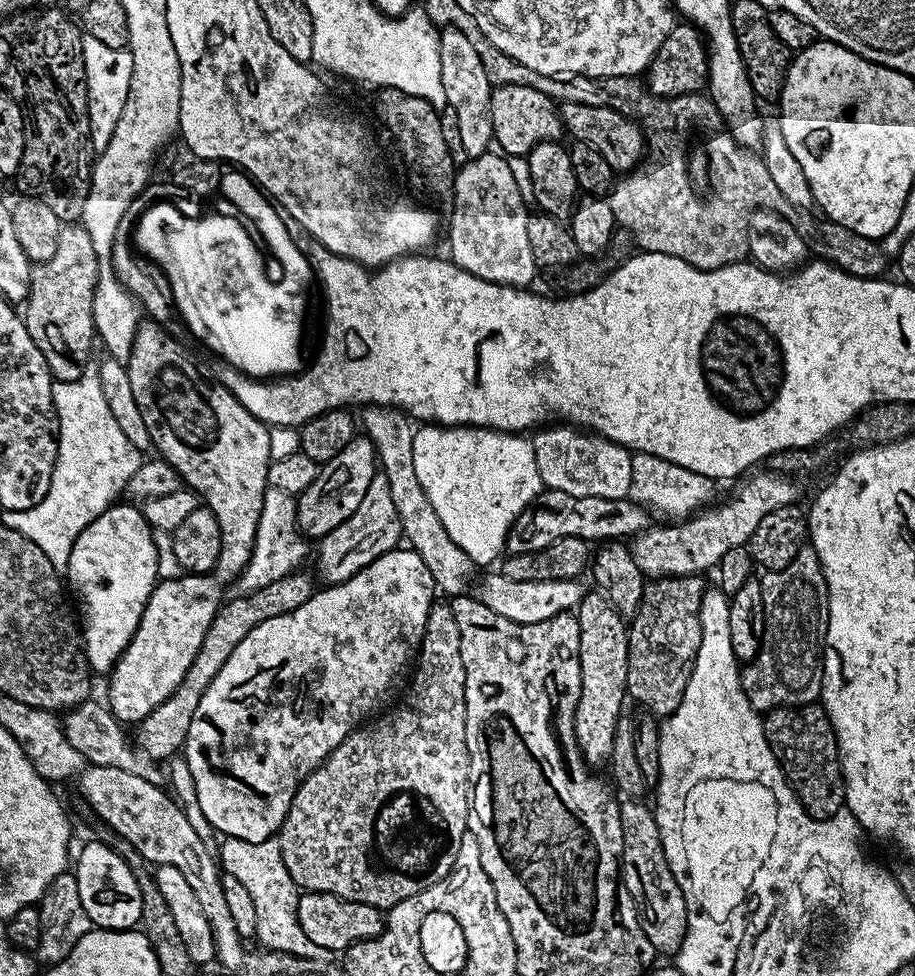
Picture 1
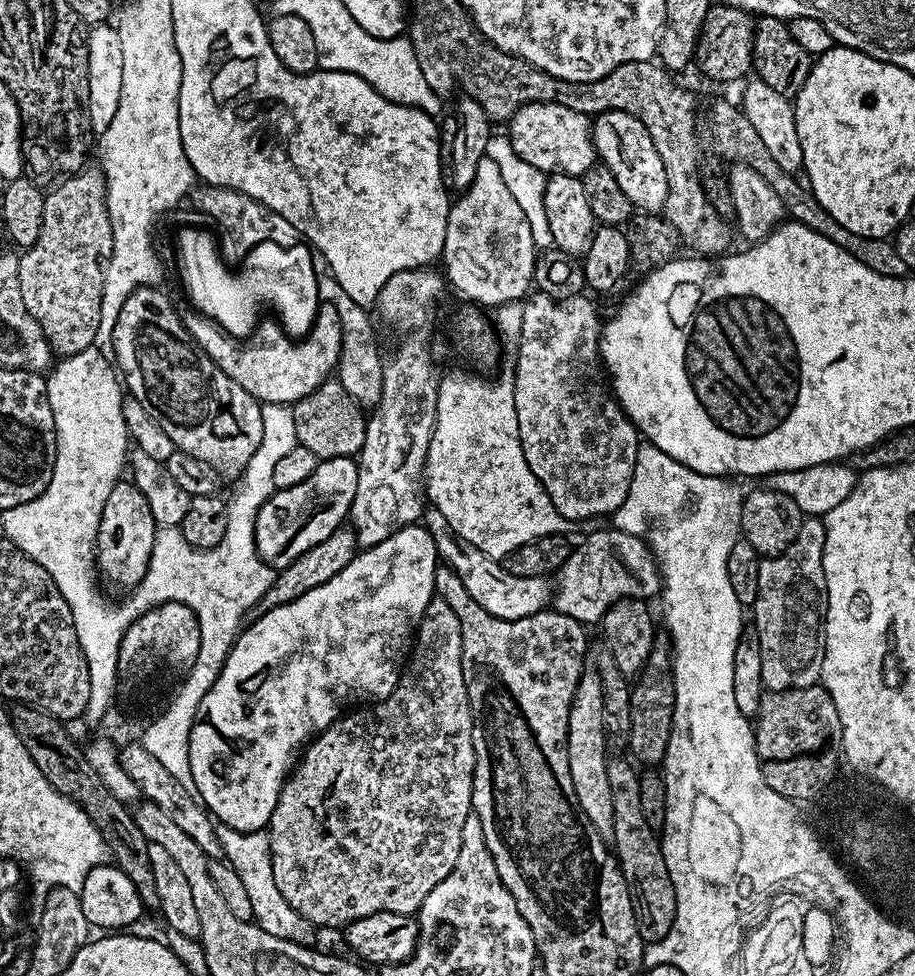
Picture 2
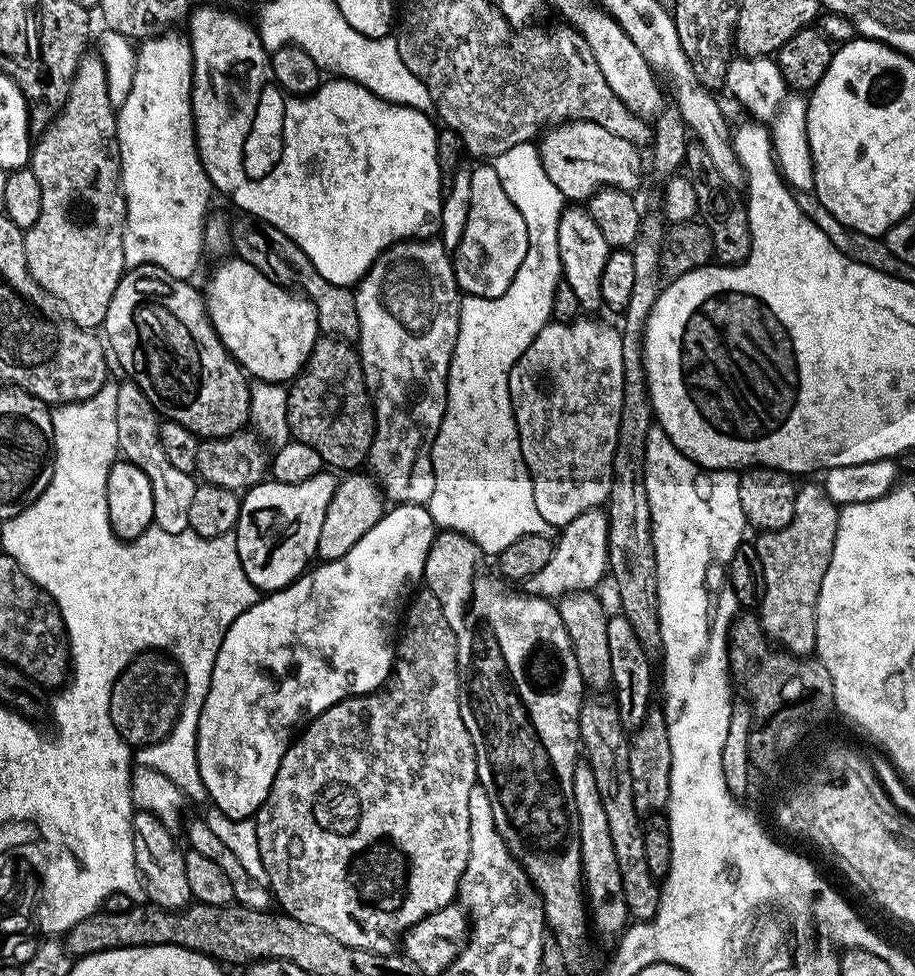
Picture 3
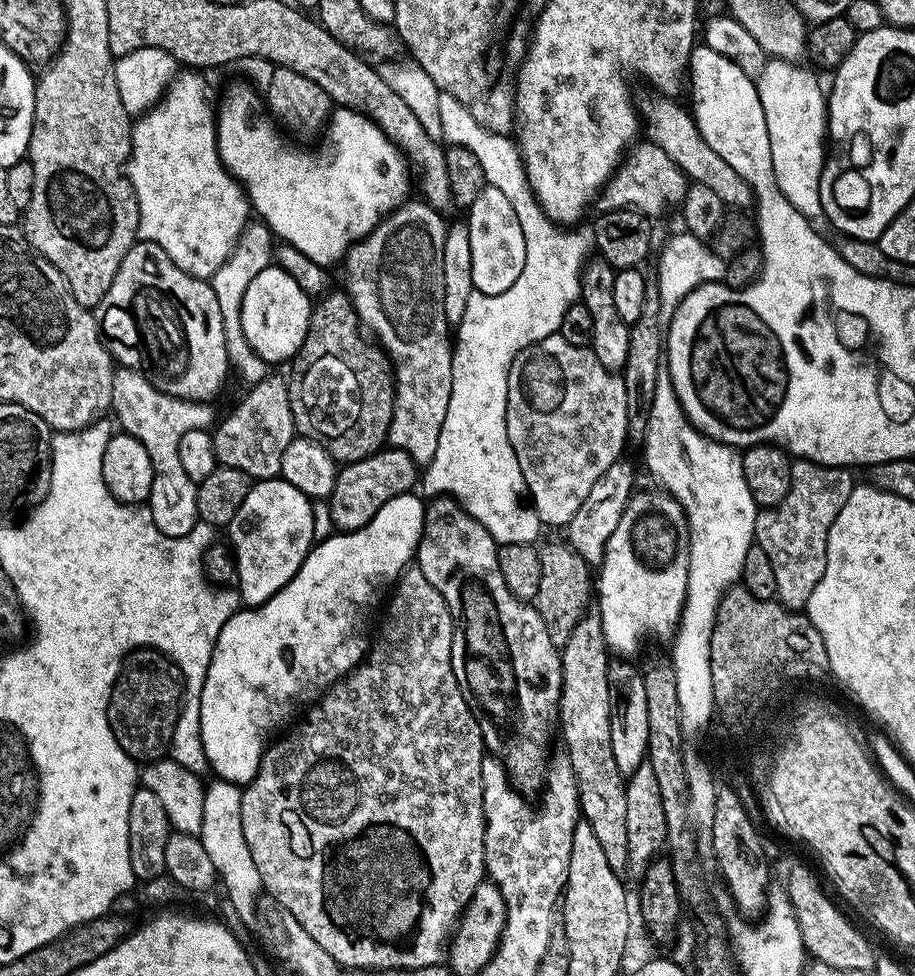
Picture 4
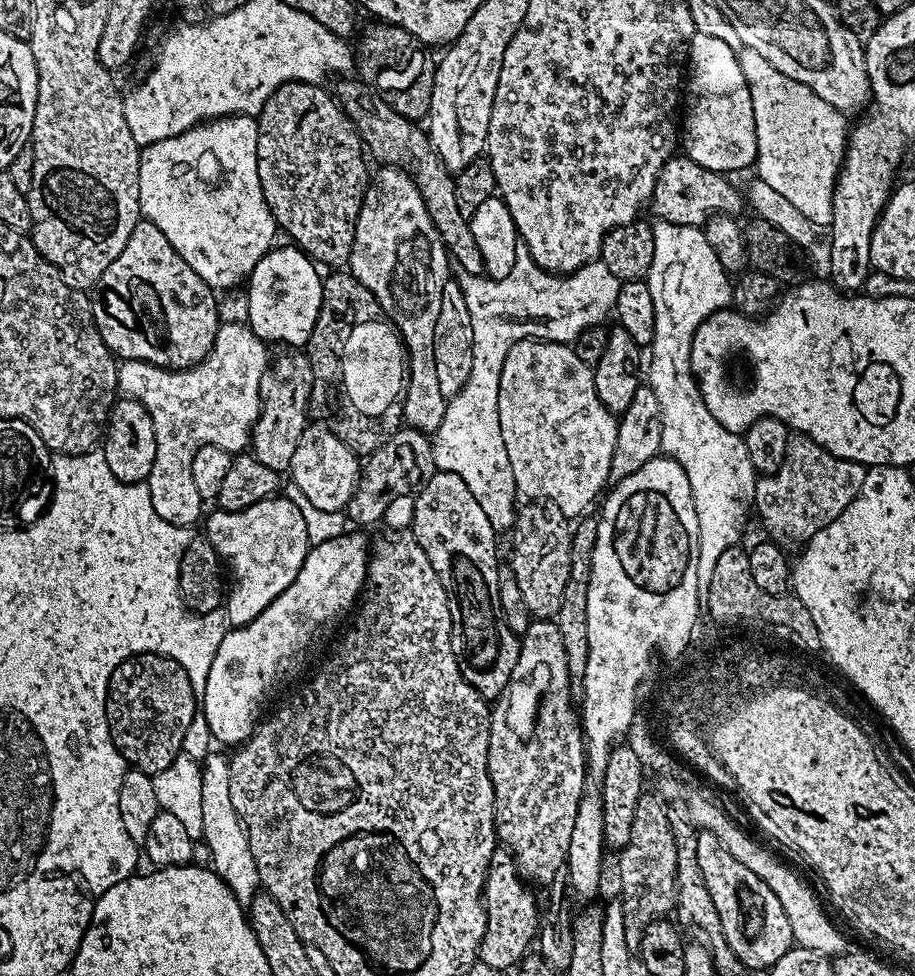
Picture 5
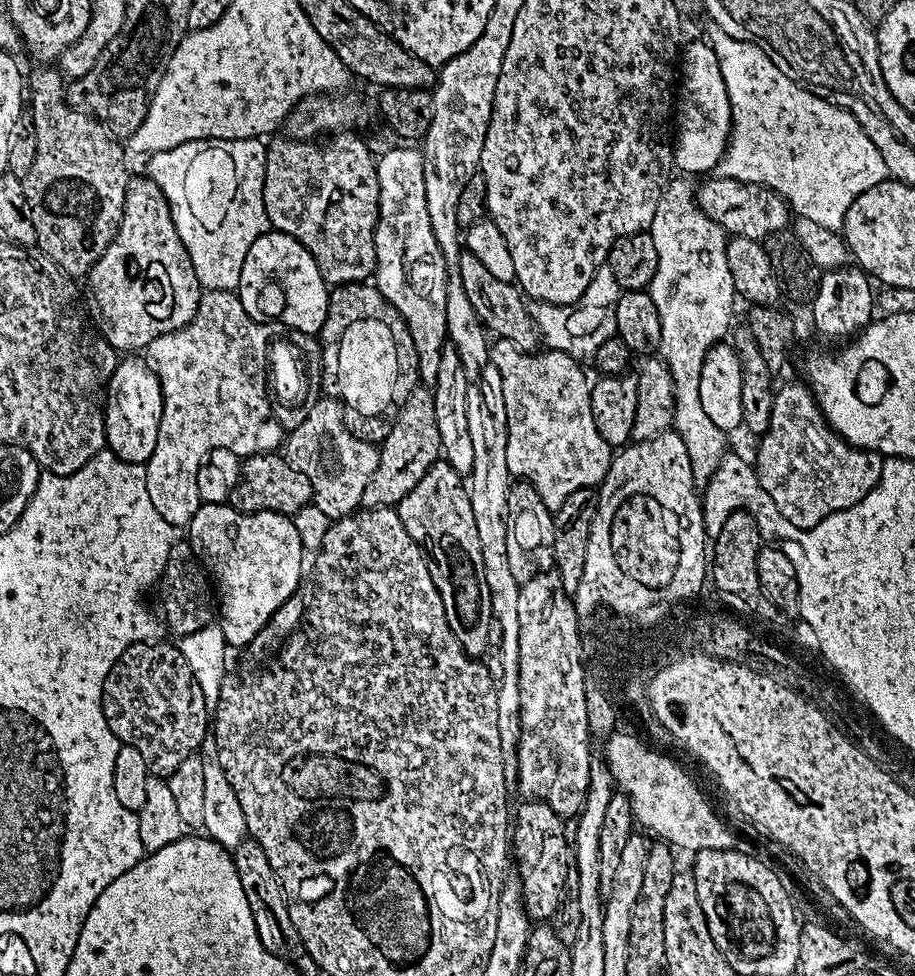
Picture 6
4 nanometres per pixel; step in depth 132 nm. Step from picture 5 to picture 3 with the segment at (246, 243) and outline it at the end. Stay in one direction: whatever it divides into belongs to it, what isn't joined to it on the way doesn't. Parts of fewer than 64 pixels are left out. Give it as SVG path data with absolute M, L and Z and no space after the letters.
M169 30L163 36L152 36L136 48L136 65L134 66L134 82L130 82L130 94L126 94L126 102L116 113L116 129L118 130L118 146L120 147L120 188L124 191L126 202L126 226L124 227L124 263L128 268L137 268L143 264L153 264L166 274L179 280L191 281L196 267L200 264L200 255L205 255L204 225L209 215L208 203L214 197L214 189L206 170L200 161L200 152L196 148L196 127L192 117L192 45L176 30Z

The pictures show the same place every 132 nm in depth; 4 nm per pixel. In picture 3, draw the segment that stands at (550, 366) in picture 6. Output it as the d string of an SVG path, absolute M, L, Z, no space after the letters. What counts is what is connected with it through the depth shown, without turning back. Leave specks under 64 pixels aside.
M577 318L571 324L549 322L534 338L534 342L530 342L508 376L512 413L520 435L522 458L534 486L534 503L538 505L538 514L542 514L542 518L546 518L553 529L562 530L574 522L578 514L607 505L624 397L620 334L619 327L599 324L596 318Z

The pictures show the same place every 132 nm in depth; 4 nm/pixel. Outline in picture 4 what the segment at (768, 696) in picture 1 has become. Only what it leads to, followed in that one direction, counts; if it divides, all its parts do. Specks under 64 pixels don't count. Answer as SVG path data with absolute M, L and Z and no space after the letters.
M793 459L790 474L790 490L786 490L786 498L773 508L760 508L754 522L755 547L766 550L766 555L774 566L774 579L778 582L776 599L785 608L793 610L807 609L810 594L814 594L814 586L822 582L822 574L826 574L826 550L828 549L828 531L834 526L834 518L846 506L846 498L850 498L854 487L853 473L846 468L835 468L825 464L816 464L812 460Z

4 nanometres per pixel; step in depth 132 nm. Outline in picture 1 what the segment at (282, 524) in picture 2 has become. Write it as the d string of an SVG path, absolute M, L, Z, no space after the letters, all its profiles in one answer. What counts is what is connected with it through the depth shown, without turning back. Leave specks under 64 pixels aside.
M363 434L353 436L352 440L330 462L319 465L314 482L306 486L306 490L296 500L296 527L305 537L319 538L334 526L346 522L354 510L358 510L358 502L366 495L370 482L378 475L376 448L371 440Z

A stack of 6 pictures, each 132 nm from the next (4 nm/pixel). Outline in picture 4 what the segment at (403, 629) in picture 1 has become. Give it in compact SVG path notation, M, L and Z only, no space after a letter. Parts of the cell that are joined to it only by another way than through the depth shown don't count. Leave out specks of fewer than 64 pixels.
M403 492L398 498L390 498L366 526L362 526L353 532L336 532L329 540L324 540L315 545L308 557L302 561L300 568L294 574L294 578L282 590L278 590L268 601L259 606L248 606L243 610L234 613L230 622L222 626L222 634L218 634L214 654L210 662L209 672L206 674L205 685L202 686L201 696L201 738L202 746L205 748L208 767L217 777L231 784L246 785L258 774L258 766L264 757L264 751L268 749L270 741L281 731L283 724L293 723L292 715L296 711L307 709L309 705L320 699L321 695L328 691L337 680L342 679L353 672L363 663L368 652L368 641L366 642L362 632L364 630L362 622L366 616L364 610L372 609L377 603L383 605L386 600L384 588L391 589L396 581L404 574L404 569L413 563L416 555L416 547L420 544L420 539L424 533L424 509L425 501L419 495L412 492Z

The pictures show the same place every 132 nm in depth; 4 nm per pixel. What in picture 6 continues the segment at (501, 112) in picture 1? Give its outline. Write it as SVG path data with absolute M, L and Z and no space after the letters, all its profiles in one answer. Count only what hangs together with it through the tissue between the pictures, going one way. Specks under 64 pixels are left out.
M713 175L704 185L695 189L696 205L728 236L754 238L763 242L770 234L783 232L790 224L790 205L775 188L751 184L729 176Z

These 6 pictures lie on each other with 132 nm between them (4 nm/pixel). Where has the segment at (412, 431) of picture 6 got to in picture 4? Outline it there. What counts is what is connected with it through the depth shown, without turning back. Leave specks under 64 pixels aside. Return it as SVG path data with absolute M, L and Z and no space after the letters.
M385 446L353 464L344 464L337 471L334 490L326 498L333 529L336 532L353 532L366 526L366 522L370 522L370 518L374 518L374 514L378 514L378 510L390 502L390 498L398 498L403 492L412 492L415 484L417 487L418 465L412 461L410 454L391 446Z

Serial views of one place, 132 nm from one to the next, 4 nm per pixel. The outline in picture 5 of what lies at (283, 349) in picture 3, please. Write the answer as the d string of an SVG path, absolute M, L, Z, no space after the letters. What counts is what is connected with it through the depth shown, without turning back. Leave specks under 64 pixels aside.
M295 246L287 247L273 247L272 251L267 252L258 262L258 266L254 266L252 275L247 277L248 319L246 323L251 328L252 333L265 342L271 342L273 345L276 343L304 346L307 345L310 334L314 330L314 322L318 318L318 310L322 306L324 286L321 273L316 273L318 268L312 257L307 256L305 252L300 251Z

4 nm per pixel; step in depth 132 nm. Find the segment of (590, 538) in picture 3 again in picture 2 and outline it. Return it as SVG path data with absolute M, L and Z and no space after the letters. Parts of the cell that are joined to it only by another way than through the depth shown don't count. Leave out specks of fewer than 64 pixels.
M431 506L425 507L422 524L434 538L437 557L447 567L452 568L454 574L458 574L458 578L462 578L466 594L470 594L470 598L474 598L474 602L478 602L482 610L494 614L494 618L517 620L532 616L536 612L543 612L549 607L554 596L554 588L549 577L518 578L518 574L510 574L510 570L506 570L497 557L482 554L478 546L470 546L466 538L459 536L450 526L450 522L442 518L442 510Z

